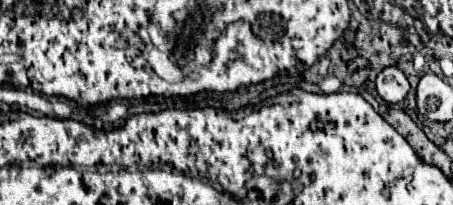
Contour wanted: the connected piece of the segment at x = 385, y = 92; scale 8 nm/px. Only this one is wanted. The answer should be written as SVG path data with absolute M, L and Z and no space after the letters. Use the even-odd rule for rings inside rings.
M385 67L377 75L377 93L385 103L399 103L409 93L409 81L397 67Z

